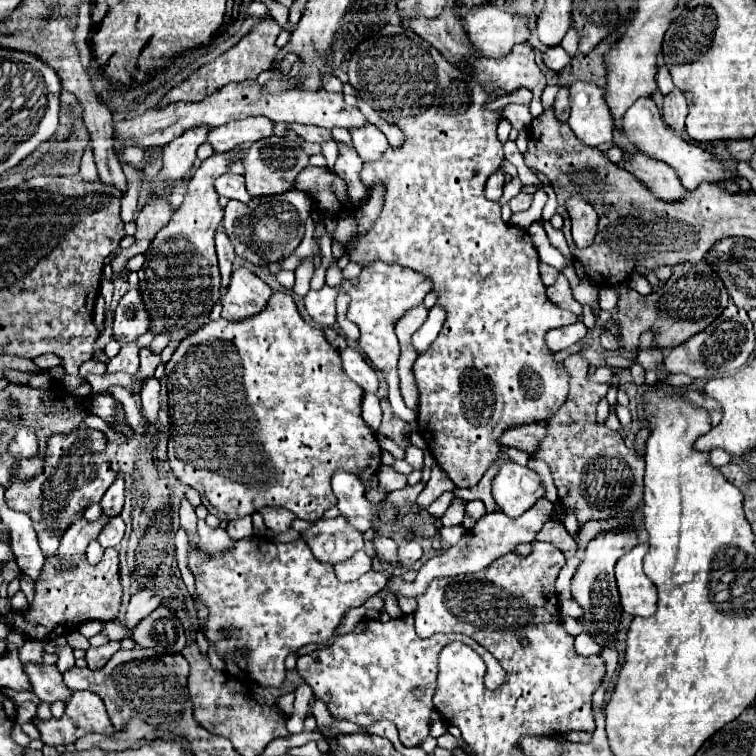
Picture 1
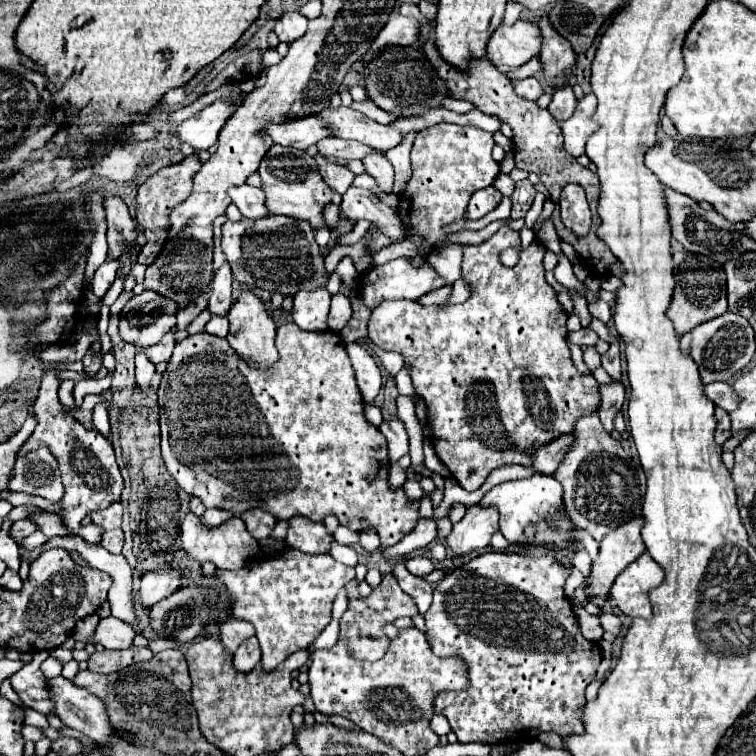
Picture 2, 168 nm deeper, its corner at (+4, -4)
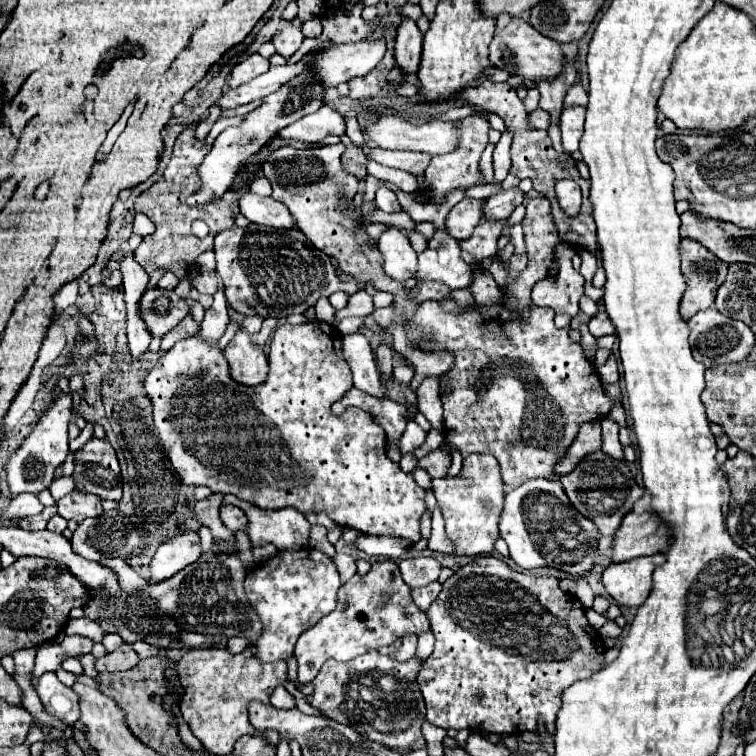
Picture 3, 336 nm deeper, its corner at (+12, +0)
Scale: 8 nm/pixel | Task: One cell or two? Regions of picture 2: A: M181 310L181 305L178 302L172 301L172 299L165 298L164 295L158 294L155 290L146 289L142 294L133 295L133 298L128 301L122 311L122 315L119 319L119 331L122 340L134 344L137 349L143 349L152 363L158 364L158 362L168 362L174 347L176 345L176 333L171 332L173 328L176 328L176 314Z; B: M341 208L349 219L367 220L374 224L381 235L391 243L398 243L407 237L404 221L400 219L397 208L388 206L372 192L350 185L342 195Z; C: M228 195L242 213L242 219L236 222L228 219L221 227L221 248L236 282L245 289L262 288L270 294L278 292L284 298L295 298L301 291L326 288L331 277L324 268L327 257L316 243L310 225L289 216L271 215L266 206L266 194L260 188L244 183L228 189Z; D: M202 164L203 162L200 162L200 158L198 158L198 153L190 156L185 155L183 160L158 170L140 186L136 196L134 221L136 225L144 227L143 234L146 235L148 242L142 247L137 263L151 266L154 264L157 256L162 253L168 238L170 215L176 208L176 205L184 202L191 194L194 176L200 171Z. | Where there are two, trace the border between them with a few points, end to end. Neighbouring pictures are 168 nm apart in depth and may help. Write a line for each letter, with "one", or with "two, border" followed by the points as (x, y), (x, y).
A: two, border (170, 331), (156, 343), (143, 349)
B: one
C: two, border (270, 215), (254, 219), (242, 217)
D: one

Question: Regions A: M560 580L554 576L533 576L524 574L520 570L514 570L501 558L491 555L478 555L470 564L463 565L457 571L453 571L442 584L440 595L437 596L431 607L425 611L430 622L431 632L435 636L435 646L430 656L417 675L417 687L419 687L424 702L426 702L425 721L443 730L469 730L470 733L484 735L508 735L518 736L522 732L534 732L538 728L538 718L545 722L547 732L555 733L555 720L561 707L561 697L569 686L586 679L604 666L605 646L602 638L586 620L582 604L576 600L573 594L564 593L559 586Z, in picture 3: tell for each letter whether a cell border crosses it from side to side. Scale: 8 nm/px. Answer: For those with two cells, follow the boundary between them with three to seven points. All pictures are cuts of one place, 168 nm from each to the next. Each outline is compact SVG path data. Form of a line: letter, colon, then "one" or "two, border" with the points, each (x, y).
A: one

